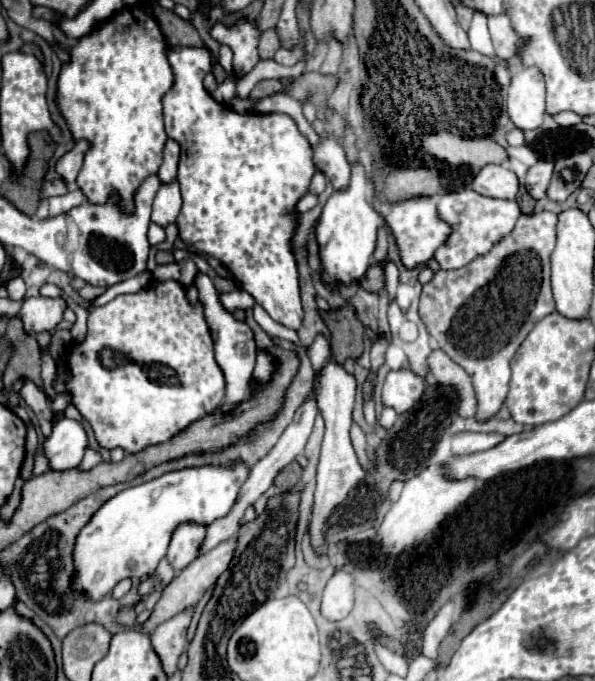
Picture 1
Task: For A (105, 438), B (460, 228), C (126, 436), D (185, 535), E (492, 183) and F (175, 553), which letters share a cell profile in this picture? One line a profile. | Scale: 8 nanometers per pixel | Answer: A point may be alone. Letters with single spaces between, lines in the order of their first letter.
A C
B
D F
E

